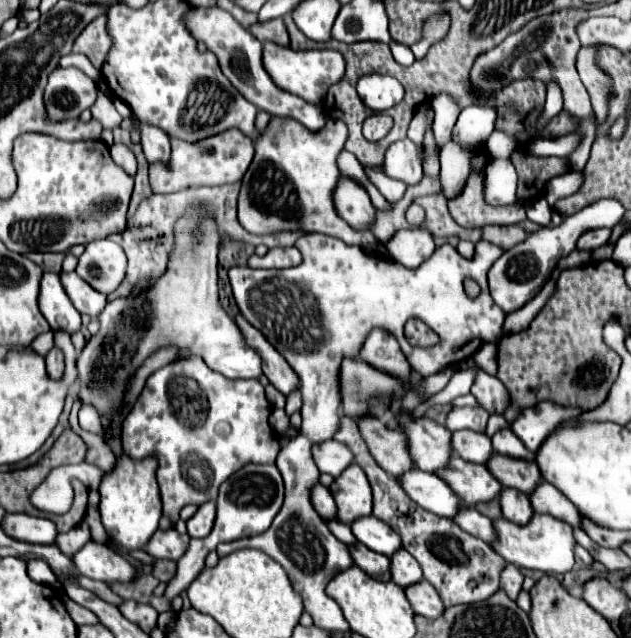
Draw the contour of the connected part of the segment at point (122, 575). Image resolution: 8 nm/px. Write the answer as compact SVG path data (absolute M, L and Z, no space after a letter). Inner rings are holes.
M89 540L75 556L73 562L79 570L79 574L103 580L103 582L127 582L135 578L133 566L127 562L127 570L123 570L123 556L111 550L105 544L99 544L95 540Z

